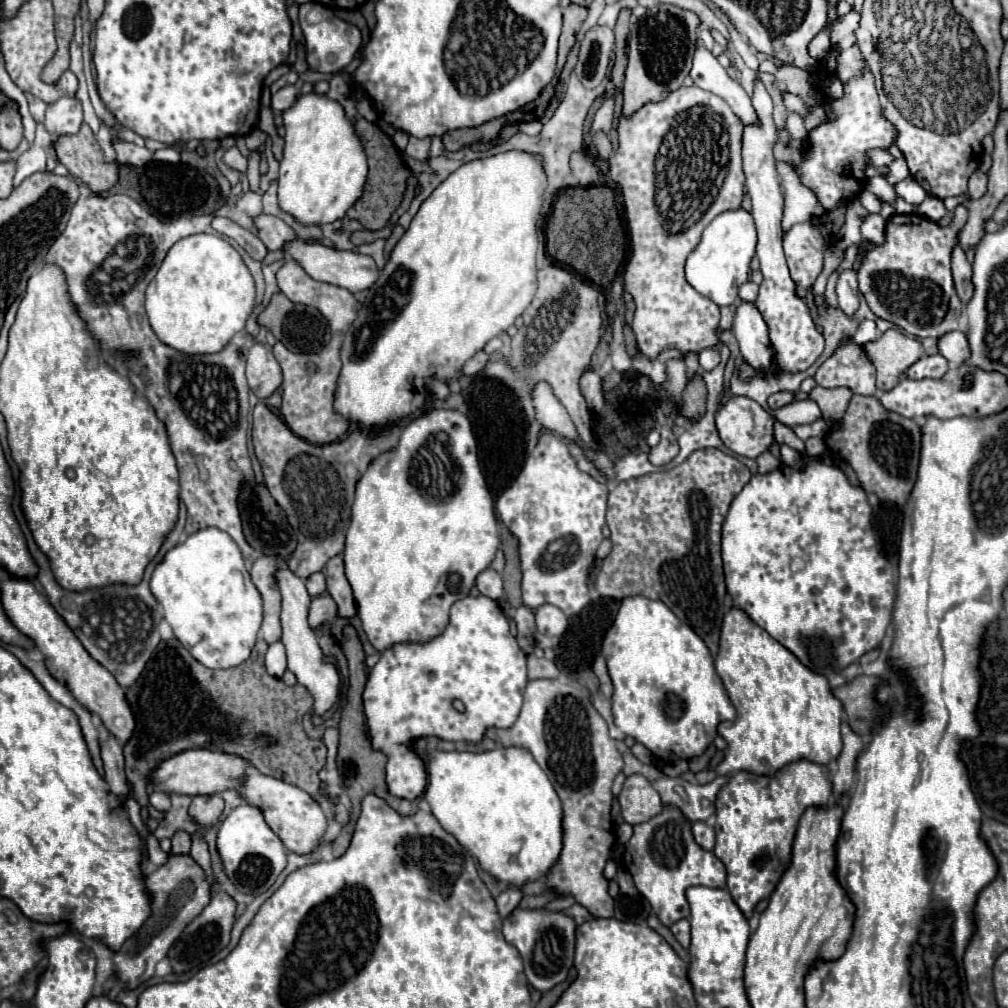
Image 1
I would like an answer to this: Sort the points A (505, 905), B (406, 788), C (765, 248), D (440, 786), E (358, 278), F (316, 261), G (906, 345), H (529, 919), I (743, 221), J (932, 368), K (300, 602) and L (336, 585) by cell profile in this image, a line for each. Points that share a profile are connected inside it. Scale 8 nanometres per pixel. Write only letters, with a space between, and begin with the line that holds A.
A
B
C
D
E F
G
H
I
J
K
L

